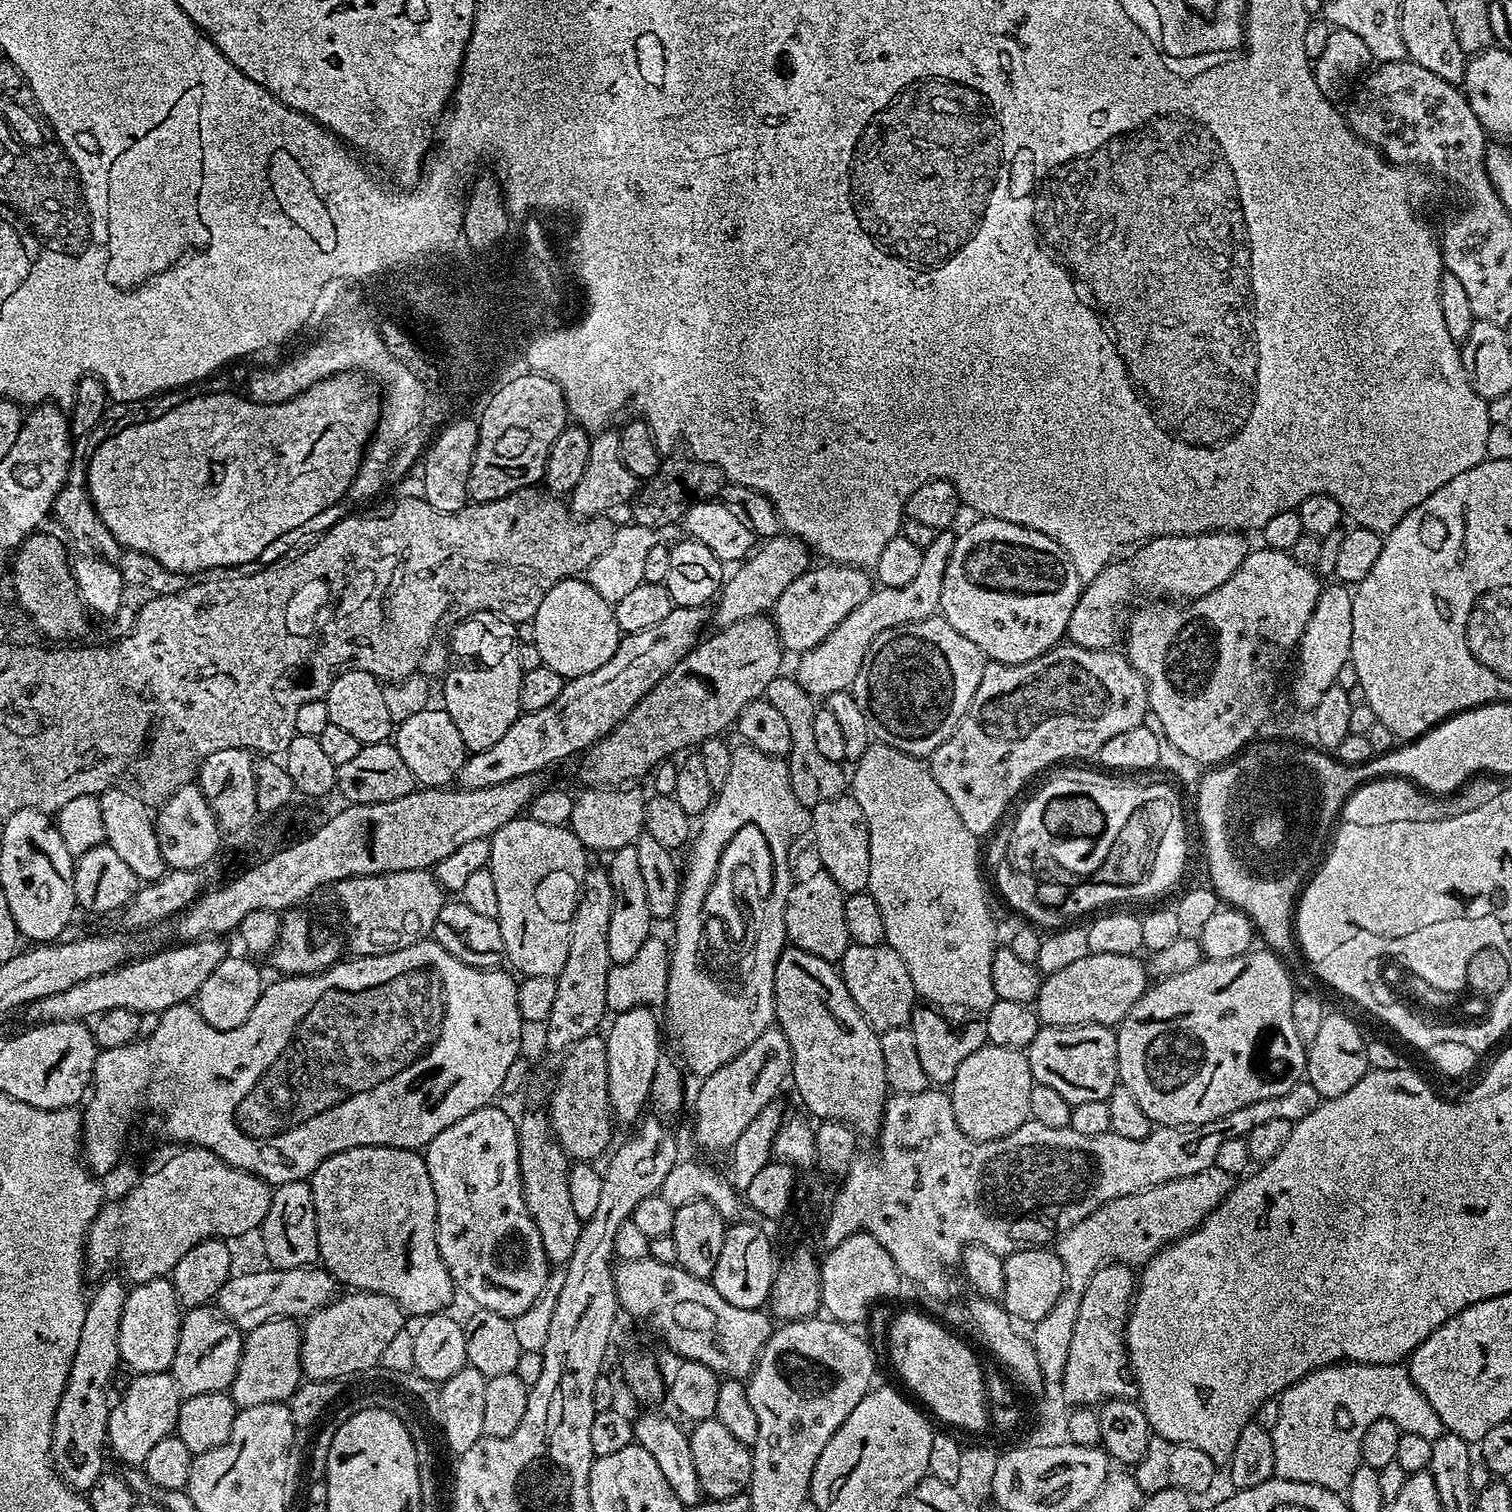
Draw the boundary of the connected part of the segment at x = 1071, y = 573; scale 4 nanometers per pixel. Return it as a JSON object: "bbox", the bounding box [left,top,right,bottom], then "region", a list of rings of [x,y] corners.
{"bbox":[939,518,1082,664],"region":[[[976,518],[976,521],[956,536],[956,545],[950,554],[950,562],[946,566],[946,578],[942,578],[942,598],[940,599],[939,611],[942,613],[946,622],[958,630],[974,646],[978,646],[985,654],[989,661],[998,664],[1025,664],[1034,658],[1038,658],[1043,652],[1049,652],[1051,648],[1057,647],[1065,639],[1070,614],[1074,614],[1074,606],[1078,602],[1082,591],[1082,582],[1078,578],[1078,570],[1074,570],[1074,562],[1064,545],[1060,544],[1054,538],[1042,534],[1040,530],[1030,530],[1026,526],[1018,526],[1014,522],[1005,520],[994,520],[991,518]]]}

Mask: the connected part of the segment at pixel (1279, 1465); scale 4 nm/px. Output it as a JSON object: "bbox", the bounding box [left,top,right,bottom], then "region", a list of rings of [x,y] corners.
{"bbox":[1272,1362,1446,1493],"region":[[[1337,1362],[1306,1374],[1294,1382],[1279,1397],[1278,1426],[1272,1431],[1274,1442],[1274,1466],[1276,1476],[1281,1480],[1297,1480],[1307,1484],[1317,1484],[1332,1492],[1343,1493],[1347,1489],[1351,1476],[1362,1464],[1360,1447],[1362,1434],[1370,1422],[1375,1420],[1395,1420],[1401,1432],[1422,1434],[1422,1438],[1434,1441],[1446,1432],[1444,1424],[1434,1414],[1434,1406],[1426,1402],[1426,1394],[1414,1386],[1412,1375],[1403,1363],[1395,1364],[1358,1364],[1355,1362]]]}

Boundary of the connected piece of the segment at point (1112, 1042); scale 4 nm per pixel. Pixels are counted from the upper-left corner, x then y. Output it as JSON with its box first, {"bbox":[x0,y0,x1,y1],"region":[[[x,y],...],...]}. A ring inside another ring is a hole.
{"bbox":[1026,1024,1118,1106],"region":[[[1102,1024],[1041,1027],[1026,1055],[1033,1081],[1058,1090],[1058,1094],[1074,1106],[1082,1102],[1107,1100],[1118,1083],[1116,1034],[1111,1027]]]}

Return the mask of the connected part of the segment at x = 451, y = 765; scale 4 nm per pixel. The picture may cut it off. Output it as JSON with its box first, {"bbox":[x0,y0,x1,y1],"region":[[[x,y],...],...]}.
{"bbox":[394,706,466,788],"region":[[[429,706],[411,718],[399,721],[394,732],[394,743],[398,754],[402,754],[402,762],[410,766],[410,774],[414,774],[417,785],[429,788],[444,788],[457,779],[466,759],[466,749],[462,742],[462,734],[458,734],[458,726],[450,718],[450,714],[440,706]]]}

